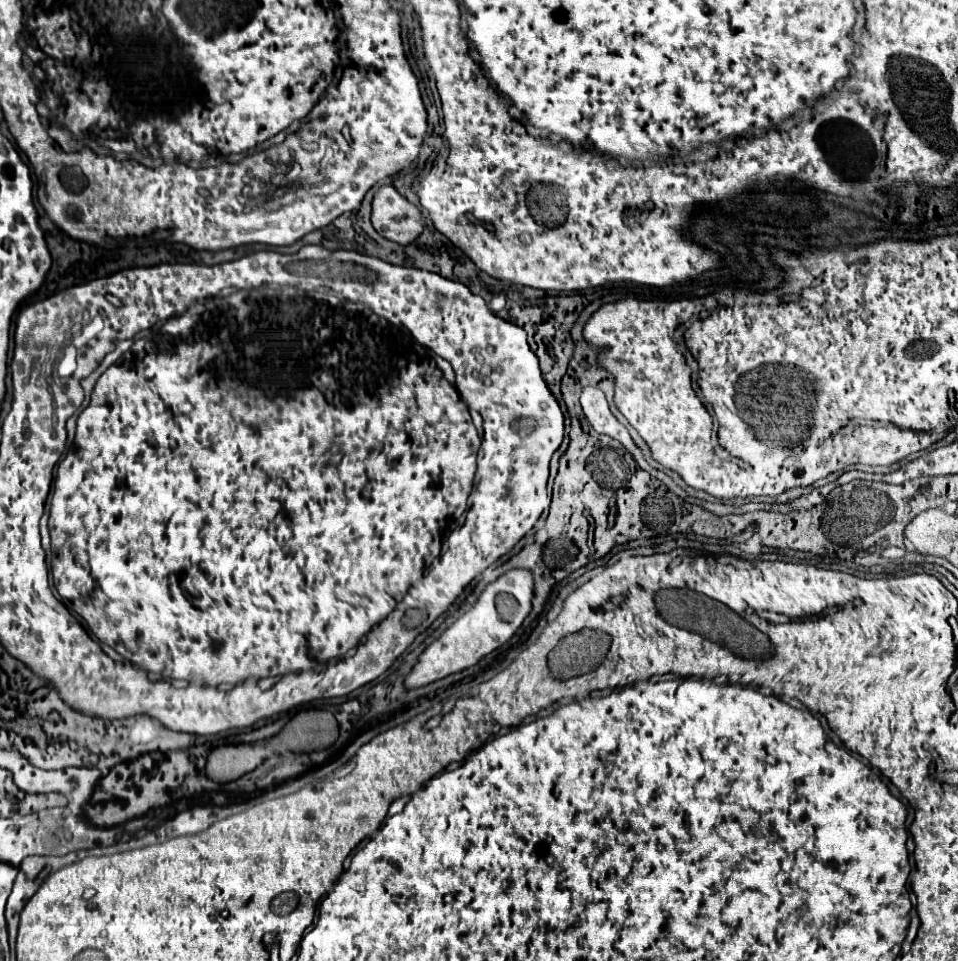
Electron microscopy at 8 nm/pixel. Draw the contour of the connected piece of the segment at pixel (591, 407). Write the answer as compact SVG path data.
M585 387L583 393L581 393L581 407L583 407L583 411L585 411L585 417L587 417L589 423L593 425L593 429L595 429L597 433L603 433L603 435L609 435L609 437L617 439L617 441L633 455L633 459L637 461L637 465L639 465L641 469L645 469L647 473L651 473L651 477L663 481L669 489L673 489L673 487L677 485L671 477L667 477L663 471L653 469L653 467L643 459L639 447L633 443L633 439L631 439L631 435L627 433L627 429L625 429L625 427L615 419L615 415L609 411L607 399L605 399L605 395L603 395L601 389L597 389L597 387Z

